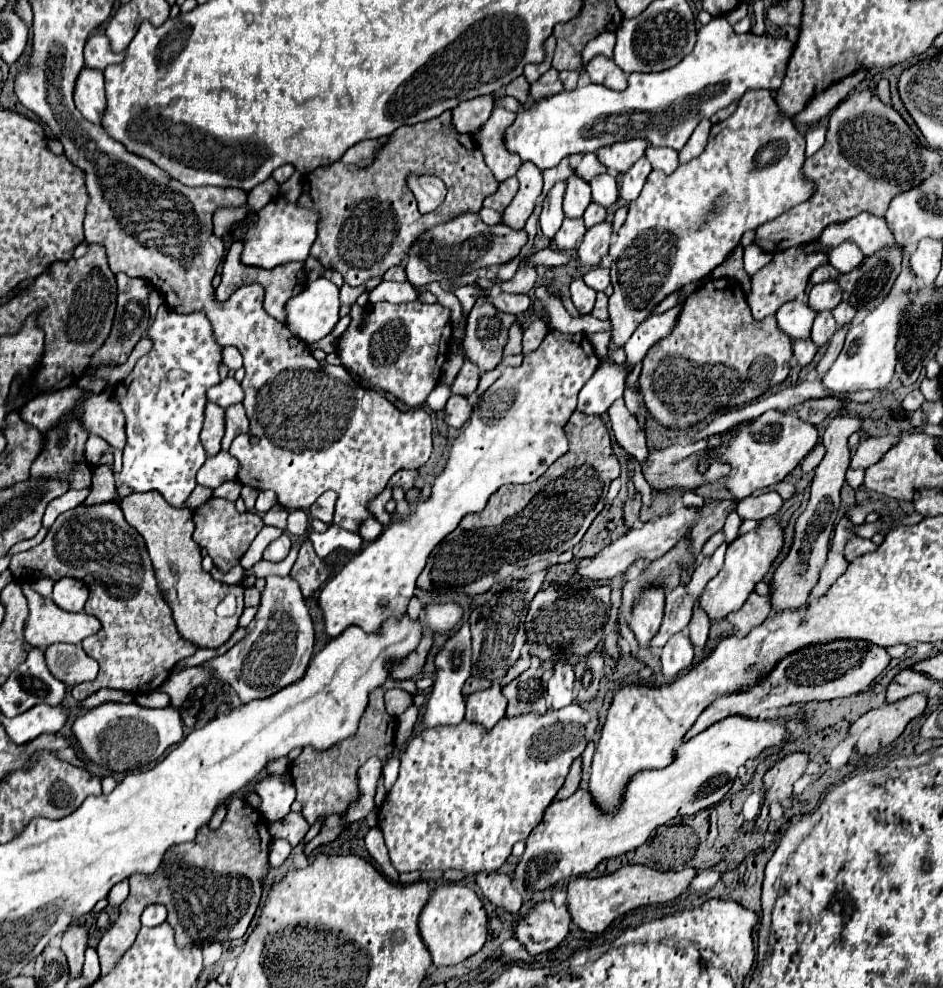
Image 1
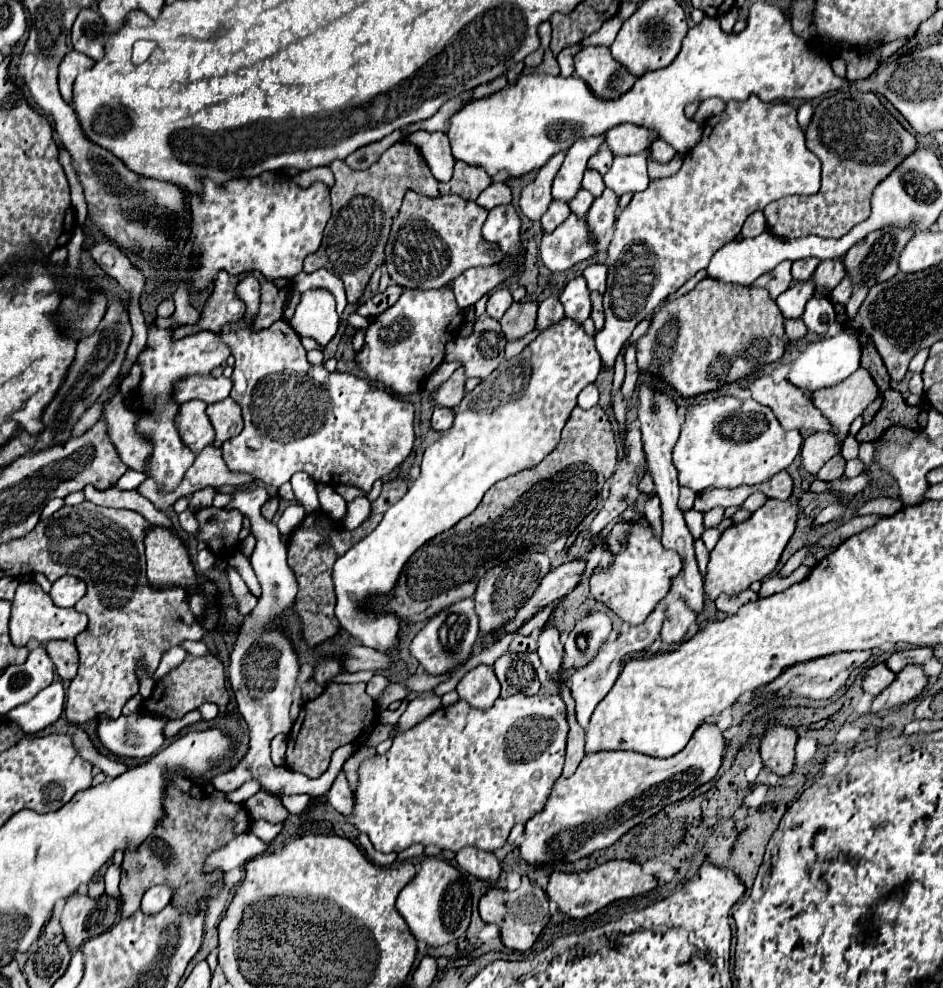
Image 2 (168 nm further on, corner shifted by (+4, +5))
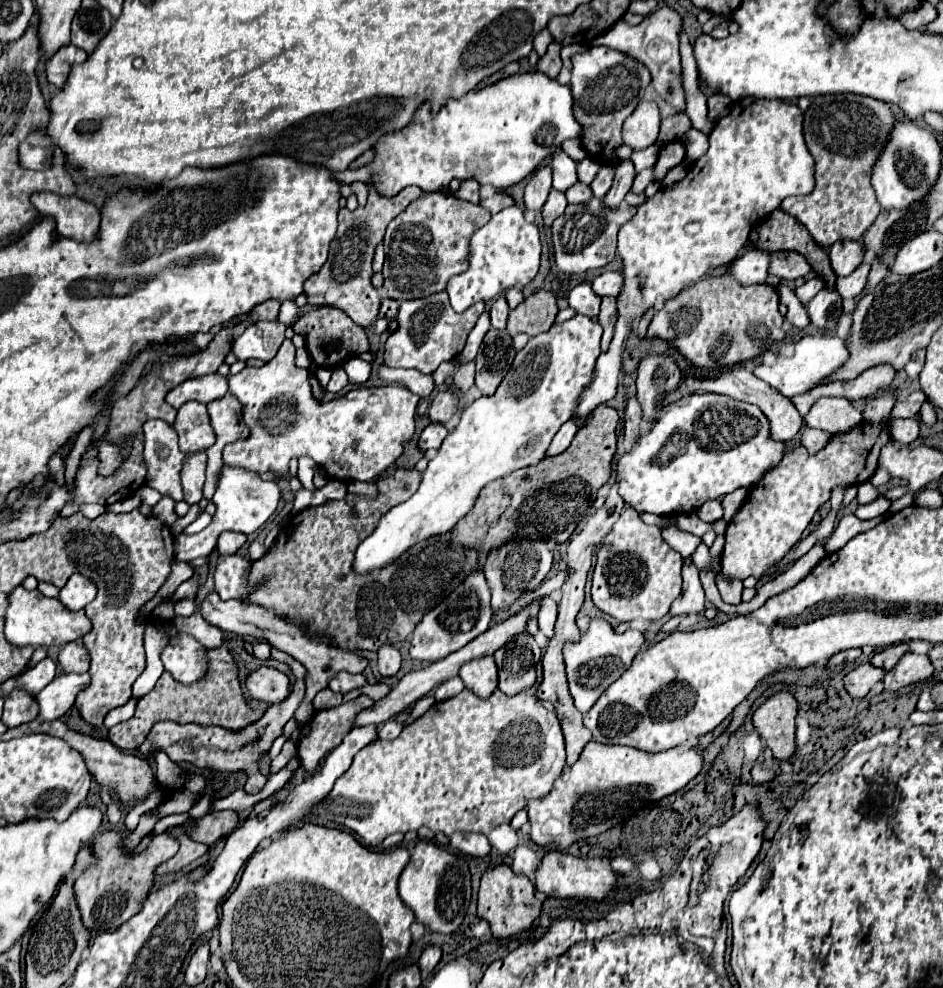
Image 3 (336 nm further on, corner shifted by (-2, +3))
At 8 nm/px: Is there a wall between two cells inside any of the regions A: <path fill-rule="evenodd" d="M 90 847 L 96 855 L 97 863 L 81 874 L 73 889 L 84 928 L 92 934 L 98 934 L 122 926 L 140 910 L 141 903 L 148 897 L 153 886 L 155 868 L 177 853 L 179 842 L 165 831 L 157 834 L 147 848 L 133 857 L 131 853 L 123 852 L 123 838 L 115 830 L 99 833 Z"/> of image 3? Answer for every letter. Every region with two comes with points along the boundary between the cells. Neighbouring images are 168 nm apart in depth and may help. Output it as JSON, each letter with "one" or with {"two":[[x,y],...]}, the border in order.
{"A":"one"}

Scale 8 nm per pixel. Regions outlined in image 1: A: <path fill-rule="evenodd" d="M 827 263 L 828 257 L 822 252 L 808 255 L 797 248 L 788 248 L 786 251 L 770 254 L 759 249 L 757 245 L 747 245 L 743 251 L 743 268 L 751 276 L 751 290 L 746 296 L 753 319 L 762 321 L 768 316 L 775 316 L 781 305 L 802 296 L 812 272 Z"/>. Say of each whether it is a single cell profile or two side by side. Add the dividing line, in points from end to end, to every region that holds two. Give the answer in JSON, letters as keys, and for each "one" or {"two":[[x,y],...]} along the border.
{"A":{"two":[[773,254],[767,264],[750,275]]}}

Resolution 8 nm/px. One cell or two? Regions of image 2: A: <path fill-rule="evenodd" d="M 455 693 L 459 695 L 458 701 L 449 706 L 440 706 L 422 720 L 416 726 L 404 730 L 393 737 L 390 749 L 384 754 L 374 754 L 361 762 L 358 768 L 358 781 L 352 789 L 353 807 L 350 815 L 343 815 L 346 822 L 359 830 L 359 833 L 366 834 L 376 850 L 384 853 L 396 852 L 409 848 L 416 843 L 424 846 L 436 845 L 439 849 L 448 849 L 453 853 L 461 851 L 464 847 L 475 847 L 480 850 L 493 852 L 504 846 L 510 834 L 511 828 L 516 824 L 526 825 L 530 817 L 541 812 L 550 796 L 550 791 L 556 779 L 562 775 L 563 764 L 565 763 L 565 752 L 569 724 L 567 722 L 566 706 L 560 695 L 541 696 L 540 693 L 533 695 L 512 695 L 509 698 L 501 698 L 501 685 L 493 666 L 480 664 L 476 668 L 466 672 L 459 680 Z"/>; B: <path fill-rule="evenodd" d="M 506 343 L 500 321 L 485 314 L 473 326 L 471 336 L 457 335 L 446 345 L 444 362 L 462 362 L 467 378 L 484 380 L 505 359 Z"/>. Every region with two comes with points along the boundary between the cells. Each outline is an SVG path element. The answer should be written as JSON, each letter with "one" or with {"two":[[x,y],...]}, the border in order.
{"A":{"two":[[499,697],[487,708],[482,709],[471,707],[463,699],[459,699]]},"B":"one"}

